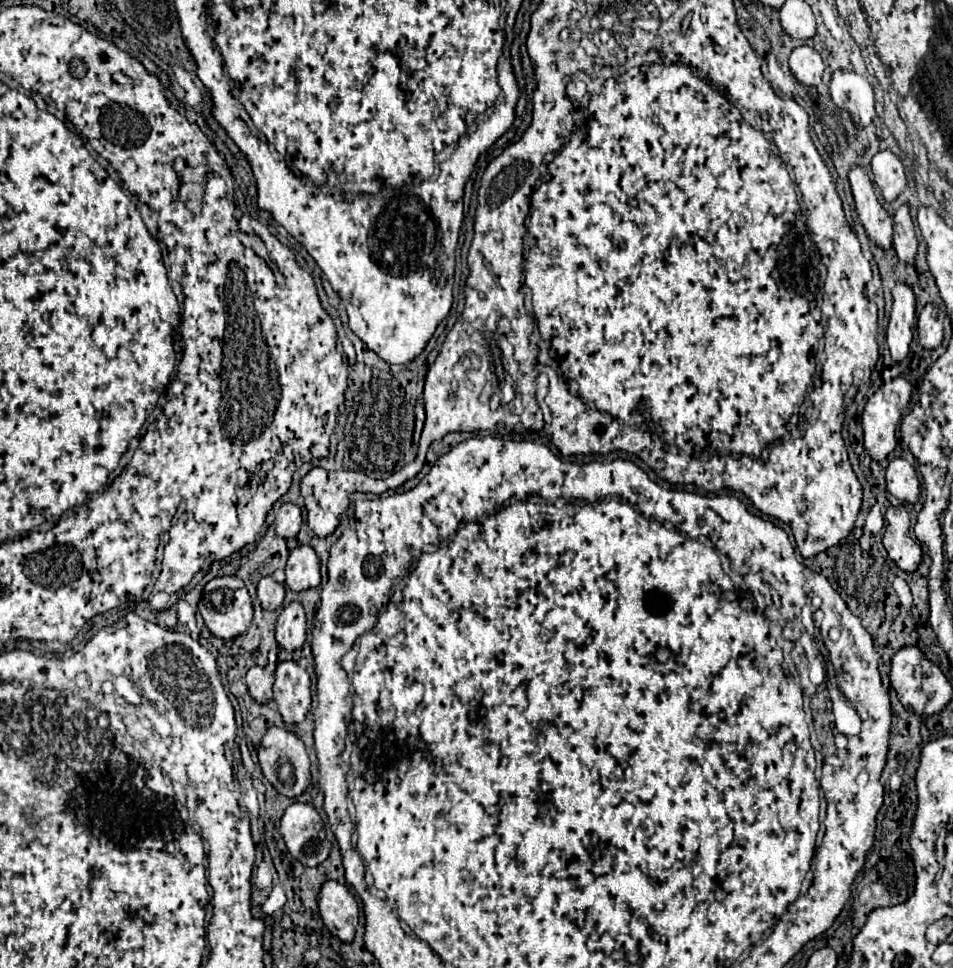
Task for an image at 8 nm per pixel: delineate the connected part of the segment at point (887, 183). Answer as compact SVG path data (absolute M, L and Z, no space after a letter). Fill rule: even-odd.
M883 150L873 156L871 166L873 166L873 180L879 186L885 202L889 202L889 204L895 202L897 196L907 186L907 178L905 178L901 160L893 152Z

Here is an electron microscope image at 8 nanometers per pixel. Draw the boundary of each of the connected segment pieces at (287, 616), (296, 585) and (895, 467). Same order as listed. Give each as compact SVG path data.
M291 602L285 606L285 610L277 618L277 644L287 650L295 652L303 646L305 634L307 634L307 622L305 622L305 612L299 602Z
M297 546L289 554L285 576L287 576L285 584L295 592L303 592L319 586L321 574L319 574L319 558L315 550L311 546Z
M895 458L889 462L887 468L887 490L899 498L901 502L909 502L915 504L919 500L919 480L917 480L917 472L915 468L903 460L903 458Z

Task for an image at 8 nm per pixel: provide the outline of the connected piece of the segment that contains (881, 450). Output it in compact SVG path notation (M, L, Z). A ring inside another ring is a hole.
M895 378L887 384L883 384L865 404L865 410L863 410L863 430L865 430L865 452L873 458L873 460L885 460L897 446L897 440L895 440L895 430L897 430L897 424L903 416L903 410L907 408L909 404L909 398L911 398L911 384L905 380L905 378Z

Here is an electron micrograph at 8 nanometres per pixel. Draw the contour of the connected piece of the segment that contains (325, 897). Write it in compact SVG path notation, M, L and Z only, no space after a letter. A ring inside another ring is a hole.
M325 882L319 894L319 912L329 928L329 932L341 942L351 942L355 938L355 928L359 920L357 900L339 882Z

